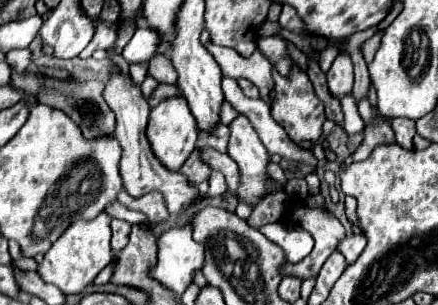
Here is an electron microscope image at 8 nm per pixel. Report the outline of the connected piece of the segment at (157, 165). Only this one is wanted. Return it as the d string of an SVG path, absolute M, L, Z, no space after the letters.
M117 67L117 73L111 75L103 97L107 101L107 105L115 111L117 115L117 129L115 129L115 139L119 141L123 153L121 153L121 161L119 161L119 169L121 169L121 179L123 179L123 189L131 195L131 197L141 197L149 191L161 191L165 201L167 201L167 209L171 215L179 215L185 209L189 209L193 205L193 199L199 195L197 187L189 185L187 177L175 171L169 171L151 151L151 145L147 141L145 129L147 129L147 121L149 121L149 105L147 99L141 93L141 87L137 83L133 83L133 79L125 73L121 73L121 69Z

